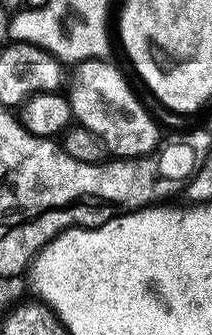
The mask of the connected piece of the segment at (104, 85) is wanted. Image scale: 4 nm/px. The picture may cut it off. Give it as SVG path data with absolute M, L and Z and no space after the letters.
M88 59L80 61L69 73L69 100L71 102L71 115L78 124L87 128L107 148L108 154L116 158L146 157L154 154L159 145L159 125L151 118L151 113L139 102L137 94L131 90L129 82L123 78L123 73L115 65L110 65L107 59Z

